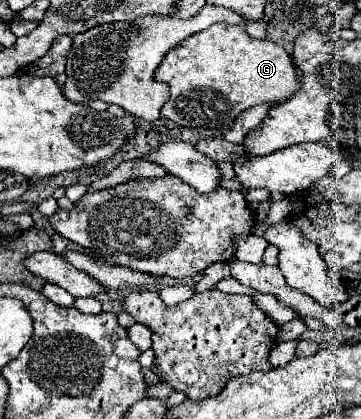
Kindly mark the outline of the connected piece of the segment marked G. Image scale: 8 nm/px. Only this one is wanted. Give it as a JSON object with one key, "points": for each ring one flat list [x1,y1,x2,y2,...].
{"points":[[215,23,209,29,187,37,175,49,171,49,155,71,155,81,165,81,171,89,167,103,161,107,161,115,173,123,185,127,229,127,235,117,259,103,275,103,289,99,299,89,291,55,277,43,259,41,249,37,245,27]]}

